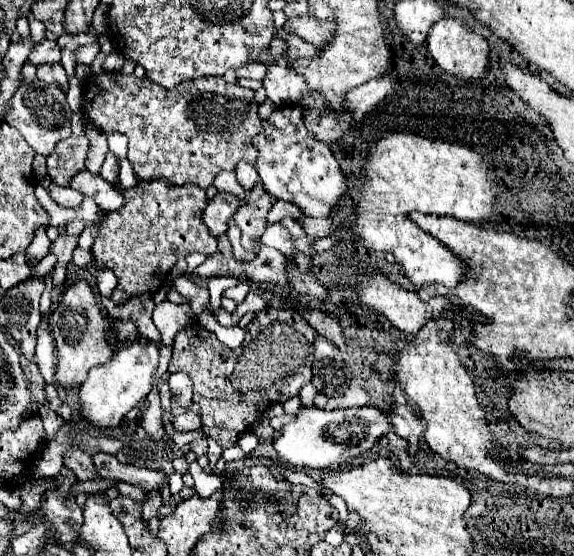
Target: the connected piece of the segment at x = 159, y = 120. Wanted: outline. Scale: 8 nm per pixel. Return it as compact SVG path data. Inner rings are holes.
M107 73L93 77L83 101L83 113L97 127L107 133L123 133L129 139L129 161L133 171L143 181L165 179L175 185L197 183L207 189L217 173L233 171L239 161L255 163L257 151L251 145L251 139L263 131L263 121L257 113L257 103L253 91L241 85L229 85L223 77L197 77L197 81L183 81L175 89L163 89L161 85L149 79L137 79L135 75Z

